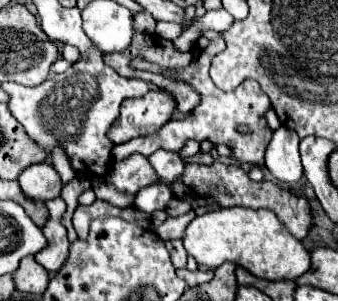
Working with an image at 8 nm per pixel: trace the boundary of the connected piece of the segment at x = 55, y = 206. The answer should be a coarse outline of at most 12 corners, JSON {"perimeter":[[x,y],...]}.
{"perimeter":[[47,201],[49,221],[43,235],[49,245],[35,259],[57,273],[69,257],[69,239],[61,225],[65,201]]}

